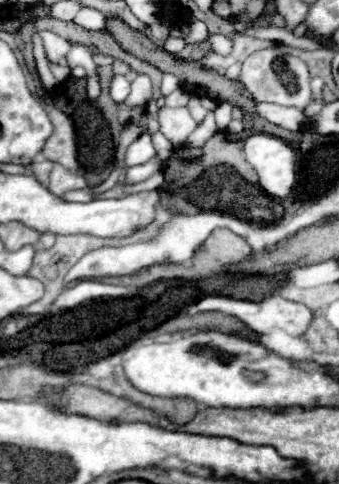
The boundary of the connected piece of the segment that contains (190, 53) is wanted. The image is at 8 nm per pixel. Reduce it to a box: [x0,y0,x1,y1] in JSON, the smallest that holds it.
[177,44,207,60]

